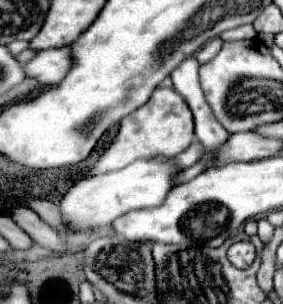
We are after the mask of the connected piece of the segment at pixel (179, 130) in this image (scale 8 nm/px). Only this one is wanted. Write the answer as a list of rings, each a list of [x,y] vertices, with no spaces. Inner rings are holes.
[[[156,88],[152,98],[120,120],[120,130],[114,142],[104,150],[100,160],[90,168],[82,178],[90,178],[94,174],[106,174],[110,170],[120,170],[134,160],[142,158],[174,158],[184,152],[194,142],[194,120],[188,104],[174,88]]]

